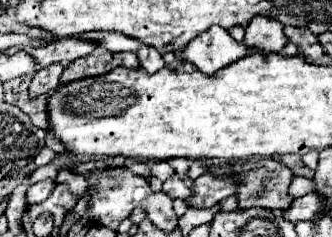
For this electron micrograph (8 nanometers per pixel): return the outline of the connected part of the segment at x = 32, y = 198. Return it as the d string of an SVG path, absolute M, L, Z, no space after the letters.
M44 180L44 182L38 182L38 184L32 184L28 194L26 194L26 202L28 206L30 204L38 204L38 202L44 202L50 192L54 190L54 180Z

